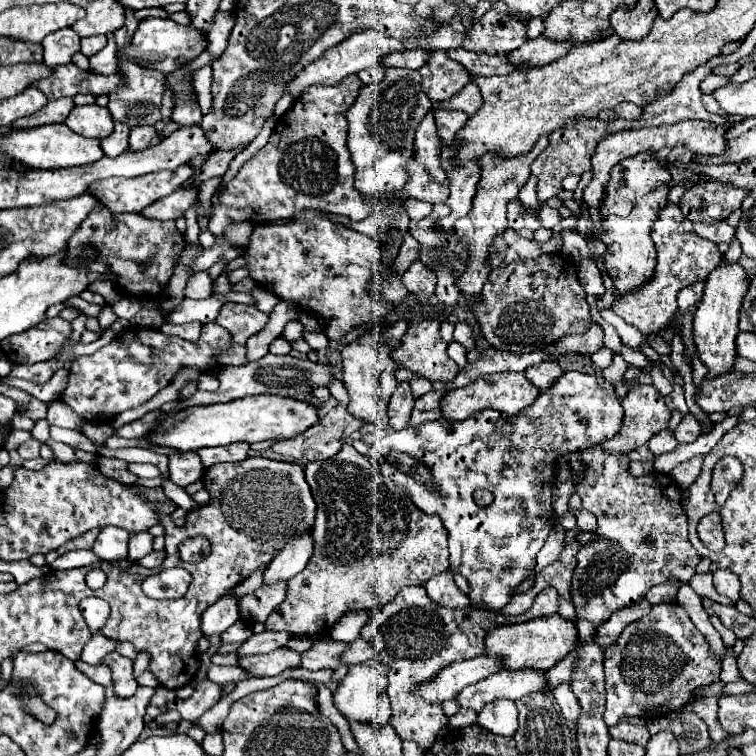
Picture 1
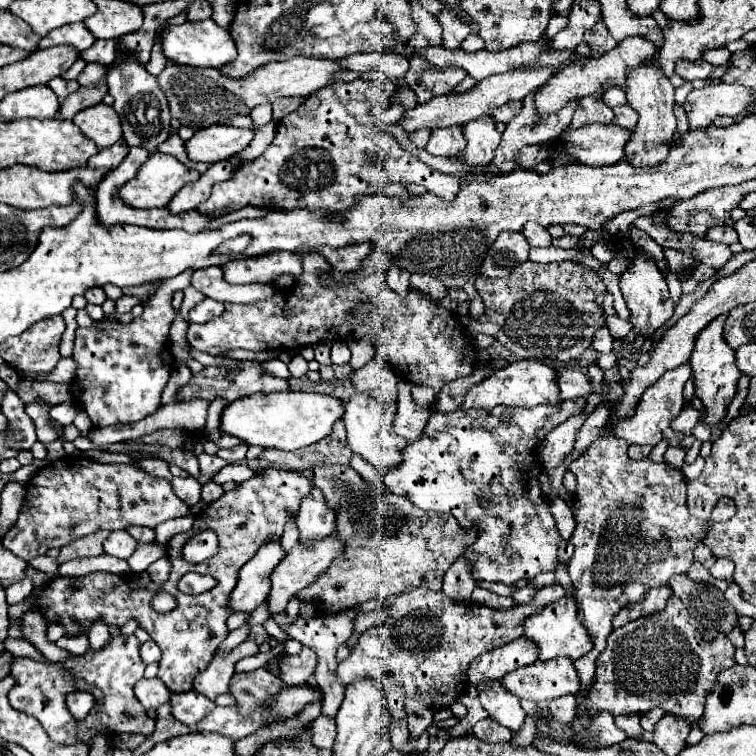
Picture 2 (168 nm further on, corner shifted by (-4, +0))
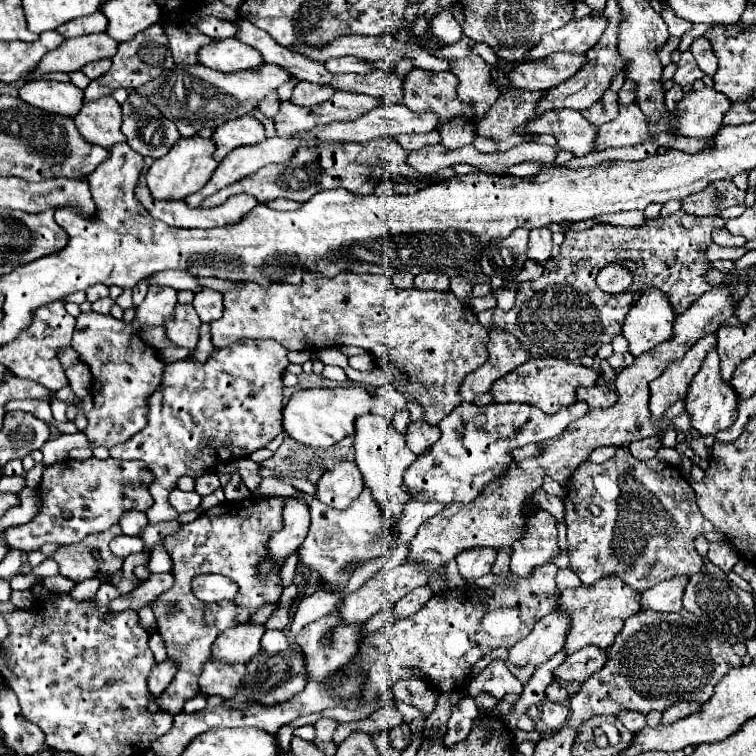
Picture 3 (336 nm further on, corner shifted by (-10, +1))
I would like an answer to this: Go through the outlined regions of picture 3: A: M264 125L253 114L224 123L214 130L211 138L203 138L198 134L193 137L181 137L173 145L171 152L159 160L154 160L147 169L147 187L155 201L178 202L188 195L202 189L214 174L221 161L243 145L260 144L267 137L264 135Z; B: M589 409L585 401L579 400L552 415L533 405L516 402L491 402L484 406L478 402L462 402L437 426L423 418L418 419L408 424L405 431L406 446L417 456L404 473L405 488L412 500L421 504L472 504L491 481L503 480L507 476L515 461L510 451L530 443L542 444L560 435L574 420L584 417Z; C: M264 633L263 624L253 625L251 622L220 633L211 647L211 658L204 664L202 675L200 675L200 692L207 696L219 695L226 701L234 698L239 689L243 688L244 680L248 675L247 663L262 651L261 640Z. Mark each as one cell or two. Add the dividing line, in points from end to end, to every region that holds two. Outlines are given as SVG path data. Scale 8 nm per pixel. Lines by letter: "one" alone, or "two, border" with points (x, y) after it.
A: two, border (211, 137), (215, 146), (211, 157), (218, 164)
B: two, border (437, 425), (440, 432), (439, 437), (423, 453), (417, 456)
C: two, border (211, 658), (226, 664), (246, 664)

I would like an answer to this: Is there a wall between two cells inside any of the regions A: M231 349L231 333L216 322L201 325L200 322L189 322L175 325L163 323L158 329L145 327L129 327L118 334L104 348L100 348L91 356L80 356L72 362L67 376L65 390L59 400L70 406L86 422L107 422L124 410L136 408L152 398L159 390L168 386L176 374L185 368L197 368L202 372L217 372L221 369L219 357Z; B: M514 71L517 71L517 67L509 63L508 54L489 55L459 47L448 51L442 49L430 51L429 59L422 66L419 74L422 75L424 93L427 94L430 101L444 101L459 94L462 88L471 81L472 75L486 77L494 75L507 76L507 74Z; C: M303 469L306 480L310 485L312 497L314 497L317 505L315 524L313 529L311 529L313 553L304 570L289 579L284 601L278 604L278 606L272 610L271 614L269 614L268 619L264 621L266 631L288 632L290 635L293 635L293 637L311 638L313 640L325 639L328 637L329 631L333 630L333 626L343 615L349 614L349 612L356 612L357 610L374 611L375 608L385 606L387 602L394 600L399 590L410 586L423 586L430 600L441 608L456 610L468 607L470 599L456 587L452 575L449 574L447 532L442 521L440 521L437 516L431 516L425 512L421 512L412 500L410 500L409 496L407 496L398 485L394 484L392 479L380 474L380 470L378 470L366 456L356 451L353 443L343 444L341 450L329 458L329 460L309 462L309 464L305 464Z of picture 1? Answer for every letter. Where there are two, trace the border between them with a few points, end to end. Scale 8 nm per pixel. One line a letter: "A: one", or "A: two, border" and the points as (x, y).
A: two, border (202, 325), (198, 338), (195, 341), (166, 335), (157, 330)
B: two, border (447, 51), (447, 55), (451, 59), (459, 61), (471, 75)
C: two, border (448, 571), (444, 570), (436, 573), (423, 585)

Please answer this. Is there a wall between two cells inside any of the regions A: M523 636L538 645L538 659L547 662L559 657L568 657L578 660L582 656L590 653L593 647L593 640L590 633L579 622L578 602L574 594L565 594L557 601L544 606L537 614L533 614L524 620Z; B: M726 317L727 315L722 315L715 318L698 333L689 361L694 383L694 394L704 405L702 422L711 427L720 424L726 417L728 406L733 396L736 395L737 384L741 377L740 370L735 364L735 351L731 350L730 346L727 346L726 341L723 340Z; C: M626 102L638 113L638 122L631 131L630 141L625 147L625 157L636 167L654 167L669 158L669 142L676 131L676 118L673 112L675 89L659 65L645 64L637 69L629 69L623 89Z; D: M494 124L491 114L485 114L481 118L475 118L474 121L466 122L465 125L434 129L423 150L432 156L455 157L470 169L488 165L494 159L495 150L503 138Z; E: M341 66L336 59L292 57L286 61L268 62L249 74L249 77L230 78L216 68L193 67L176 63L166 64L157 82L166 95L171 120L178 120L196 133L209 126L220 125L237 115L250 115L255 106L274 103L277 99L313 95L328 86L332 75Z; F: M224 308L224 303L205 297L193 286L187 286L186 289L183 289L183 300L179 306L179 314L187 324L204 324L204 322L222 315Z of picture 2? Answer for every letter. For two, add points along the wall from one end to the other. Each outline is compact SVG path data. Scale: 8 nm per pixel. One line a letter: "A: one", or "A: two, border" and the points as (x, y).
A: one
B: one
C: one
D: two, border (462, 125), (461, 132), (466, 144), (457, 158)
E: one
F: two, border (205, 297), (189, 311), (188, 317), (191, 322)

